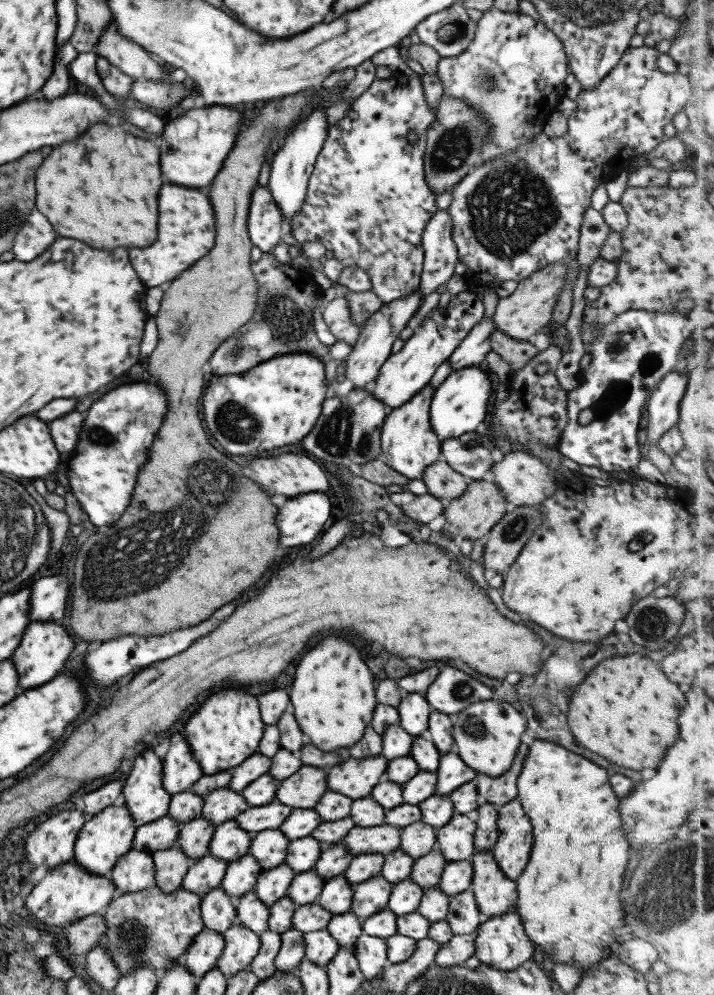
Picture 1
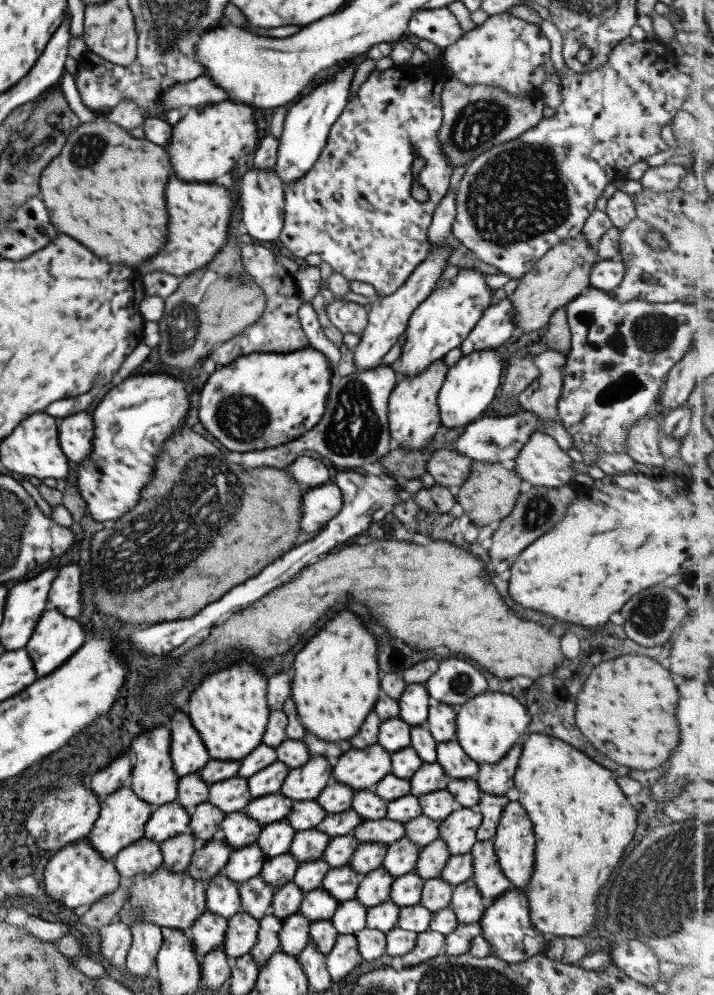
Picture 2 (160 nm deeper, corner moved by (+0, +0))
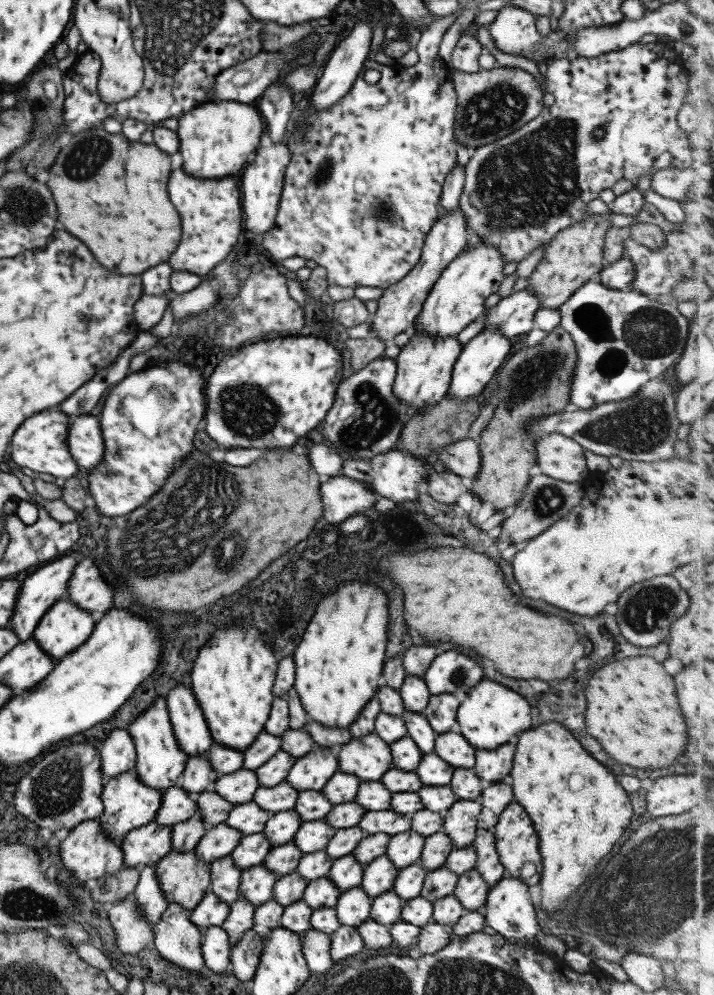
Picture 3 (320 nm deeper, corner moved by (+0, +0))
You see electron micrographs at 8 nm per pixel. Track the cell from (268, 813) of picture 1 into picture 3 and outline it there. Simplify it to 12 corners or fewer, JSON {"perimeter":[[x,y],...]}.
{"perimeter":[[283,779],[257,787],[252,802],[275,814],[294,809],[297,794]]}

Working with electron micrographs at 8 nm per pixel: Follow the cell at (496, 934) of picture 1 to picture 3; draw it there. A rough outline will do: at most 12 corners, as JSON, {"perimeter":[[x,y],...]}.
{"perimeter":[[503,876],[487,891],[482,915],[516,945],[541,934],[527,885]]}

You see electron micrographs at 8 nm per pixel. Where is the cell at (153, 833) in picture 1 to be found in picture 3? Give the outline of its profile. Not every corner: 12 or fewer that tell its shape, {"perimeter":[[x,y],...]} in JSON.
{"perimeter":[[167,787],[154,822],[173,826],[197,814],[185,790]]}

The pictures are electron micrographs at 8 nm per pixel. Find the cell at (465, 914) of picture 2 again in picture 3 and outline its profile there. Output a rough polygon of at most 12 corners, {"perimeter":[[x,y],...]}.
{"perimeter":[[473,868],[452,893],[466,911],[483,909],[488,884]]}

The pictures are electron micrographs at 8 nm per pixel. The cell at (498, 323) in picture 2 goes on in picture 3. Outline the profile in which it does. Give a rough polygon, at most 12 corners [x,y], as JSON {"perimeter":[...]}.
{"perimeter":[[512,291],[485,314],[483,328],[503,338],[533,328],[538,298]]}

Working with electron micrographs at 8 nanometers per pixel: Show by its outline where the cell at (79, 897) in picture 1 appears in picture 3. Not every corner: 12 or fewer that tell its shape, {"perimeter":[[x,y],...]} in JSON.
{"perimeter":[[85,820],[60,842],[58,856],[91,884],[123,866],[120,846]]}

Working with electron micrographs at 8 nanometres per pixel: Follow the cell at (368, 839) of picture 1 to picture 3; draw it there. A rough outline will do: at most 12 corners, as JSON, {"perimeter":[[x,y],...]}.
{"perimeter":[[366,811],[356,826],[367,835],[410,830],[410,816]]}

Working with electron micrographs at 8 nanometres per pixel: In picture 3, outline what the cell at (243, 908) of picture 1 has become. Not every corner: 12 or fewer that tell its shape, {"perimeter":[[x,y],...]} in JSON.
{"perimeter":[[263,865],[240,870],[238,892],[254,907],[272,898],[277,876]]}

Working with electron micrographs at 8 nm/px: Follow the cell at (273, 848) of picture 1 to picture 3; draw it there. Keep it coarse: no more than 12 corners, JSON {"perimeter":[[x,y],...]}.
{"perimeter":[[293,809],[271,814],[262,833],[270,848],[291,842],[301,820]]}

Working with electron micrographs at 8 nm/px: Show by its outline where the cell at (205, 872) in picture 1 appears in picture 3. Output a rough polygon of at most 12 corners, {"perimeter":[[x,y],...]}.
{"perimeter":[[225,821],[207,827],[193,852],[211,864],[230,856],[242,835]]}

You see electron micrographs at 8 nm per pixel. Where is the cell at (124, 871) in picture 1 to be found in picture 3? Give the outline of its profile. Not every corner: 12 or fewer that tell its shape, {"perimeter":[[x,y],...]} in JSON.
{"perimeter":[[154,821],[129,830],[123,865],[158,863],[171,851],[169,826]]}

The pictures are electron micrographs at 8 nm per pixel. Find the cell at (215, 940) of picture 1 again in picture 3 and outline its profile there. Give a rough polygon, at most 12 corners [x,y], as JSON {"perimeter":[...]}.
{"perimeter":[[211,890],[189,911],[201,930],[225,922],[228,904]]}

